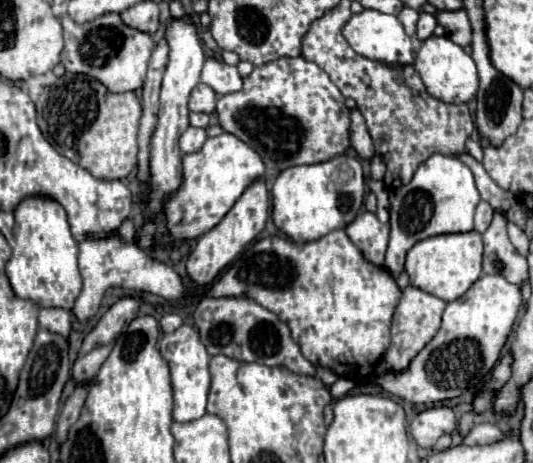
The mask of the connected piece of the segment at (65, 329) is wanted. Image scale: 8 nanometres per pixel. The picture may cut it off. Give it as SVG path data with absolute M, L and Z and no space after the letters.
M42 308L40 310L40 328L48 328L50 332L68 336L70 334L70 312L62 310L62 308Z

